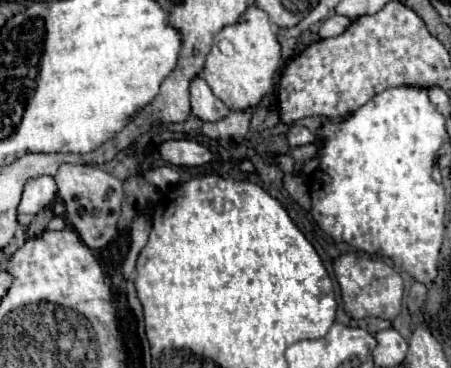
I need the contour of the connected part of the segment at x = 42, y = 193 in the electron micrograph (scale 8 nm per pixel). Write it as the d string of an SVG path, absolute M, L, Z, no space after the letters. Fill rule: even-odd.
M40 176L40 178L28 180L24 184L18 212L20 214L38 214L56 198L56 192L58 192L58 186L52 176Z

